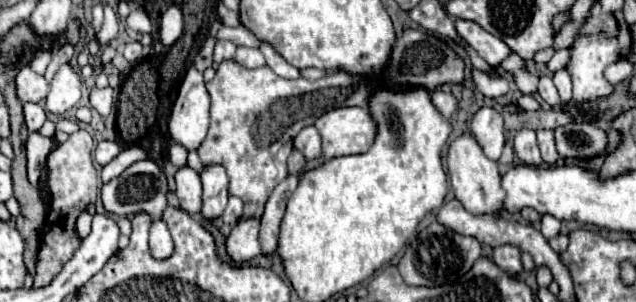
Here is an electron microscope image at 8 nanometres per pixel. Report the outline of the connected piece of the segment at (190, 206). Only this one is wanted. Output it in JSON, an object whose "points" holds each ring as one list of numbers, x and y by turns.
{"points":[[181,167,175,173,175,195,181,209,189,215,197,215,201,211,201,179,191,167]]}

